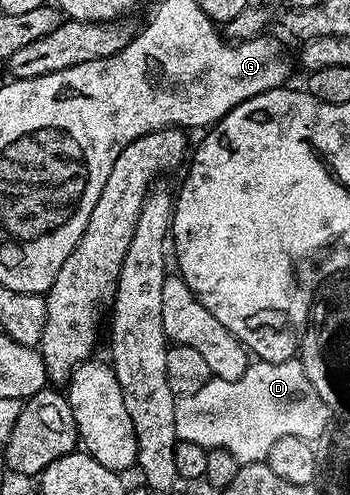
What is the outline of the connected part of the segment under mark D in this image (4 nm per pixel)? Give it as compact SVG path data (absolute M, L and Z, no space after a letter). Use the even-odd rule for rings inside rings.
M301 359L285 360L279 364L258 360L247 363L246 371L237 380L211 378L192 394L181 397L174 405L174 425L179 440L187 440L207 450L226 452L239 465L256 464L265 461L272 446L288 436L317 441L332 415L331 409L326 409L326 404L327 401L311 387Z

